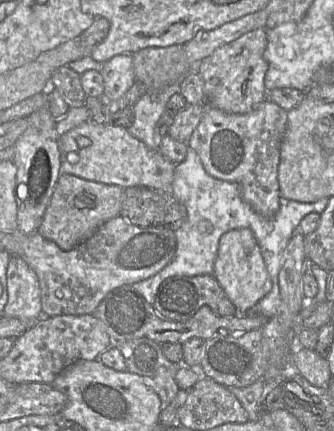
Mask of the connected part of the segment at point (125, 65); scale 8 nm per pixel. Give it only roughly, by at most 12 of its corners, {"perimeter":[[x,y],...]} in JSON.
{"perimeter":[[131,54],[105,62],[103,95],[123,96],[135,83]]}

